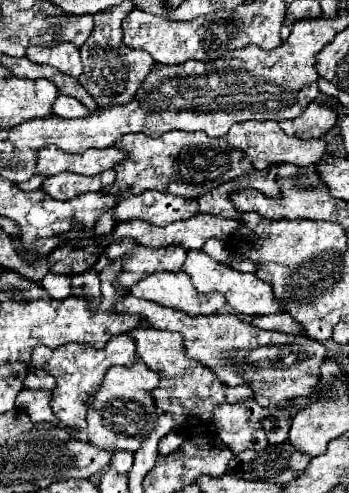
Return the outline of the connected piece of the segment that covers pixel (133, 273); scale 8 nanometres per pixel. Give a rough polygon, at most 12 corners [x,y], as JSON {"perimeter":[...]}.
{"perimeter":[[182,245],[138,247],[126,255],[116,287],[132,287],[158,271],[180,271]]}

